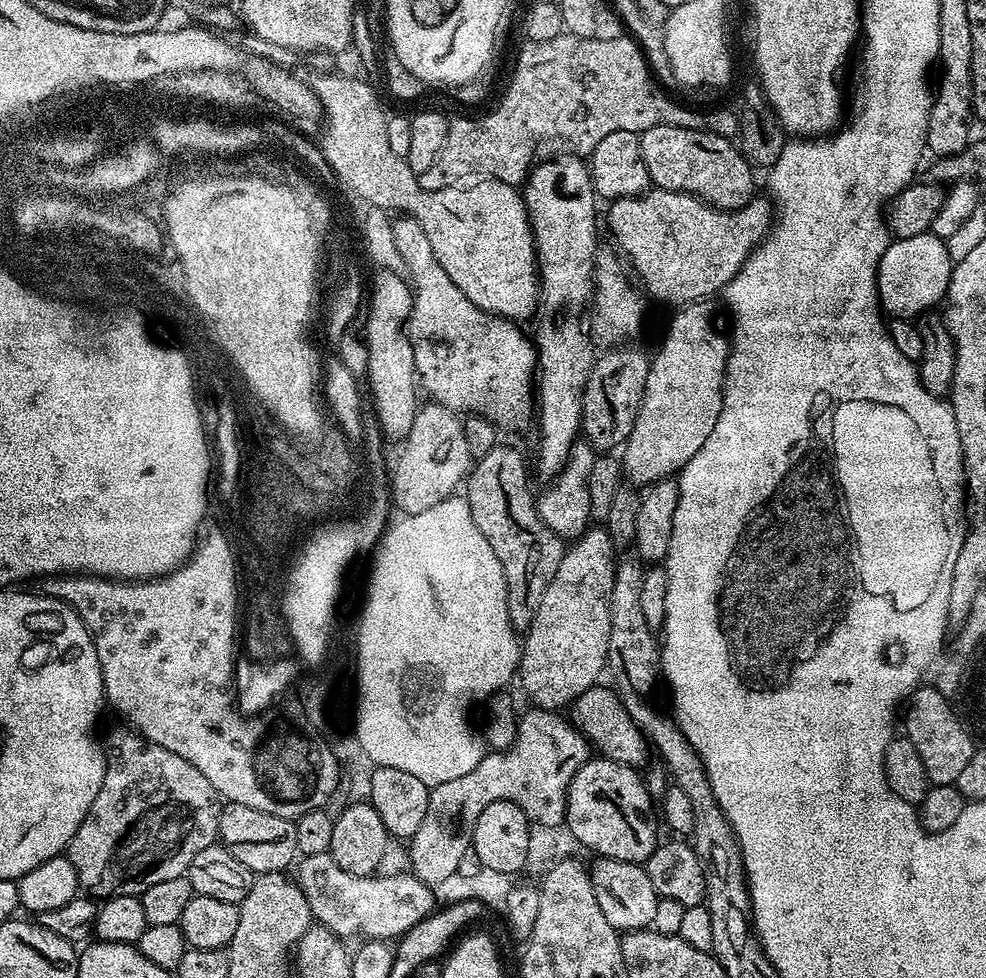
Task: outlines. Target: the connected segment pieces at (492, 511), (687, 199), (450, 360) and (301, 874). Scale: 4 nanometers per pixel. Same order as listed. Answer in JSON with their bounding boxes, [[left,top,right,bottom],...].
[[466,442,565,633],[607,187,774,306],[392,214,538,425],[294,852,438,942]]

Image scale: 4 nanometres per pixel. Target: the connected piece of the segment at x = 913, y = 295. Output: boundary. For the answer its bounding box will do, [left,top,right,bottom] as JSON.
[876,230,953,320]

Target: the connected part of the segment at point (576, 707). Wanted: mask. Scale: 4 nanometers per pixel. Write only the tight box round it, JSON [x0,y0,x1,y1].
[570,683,650,766]

